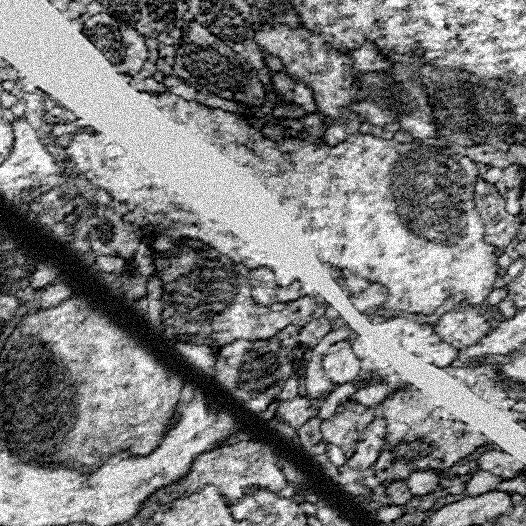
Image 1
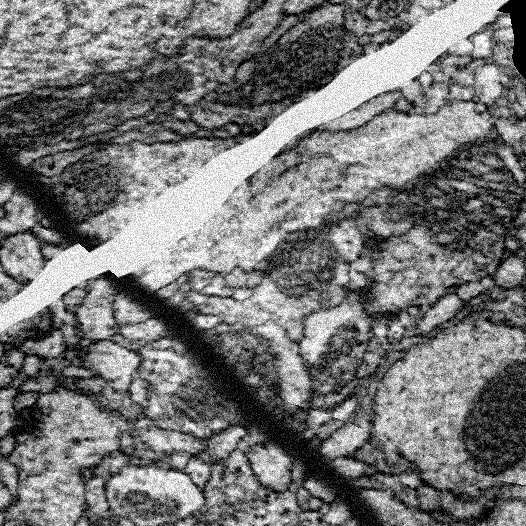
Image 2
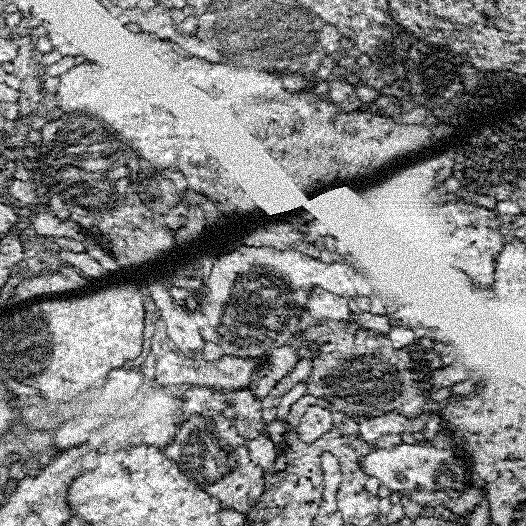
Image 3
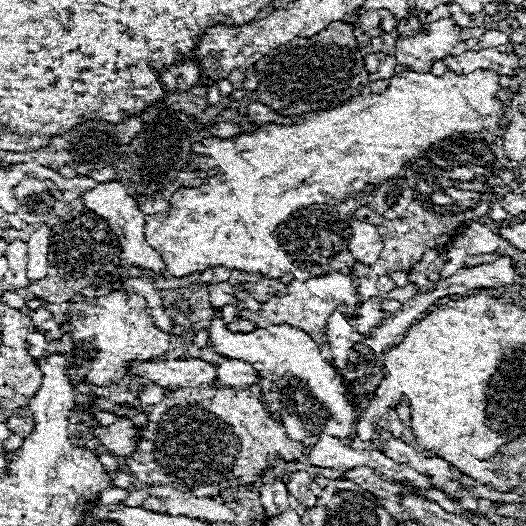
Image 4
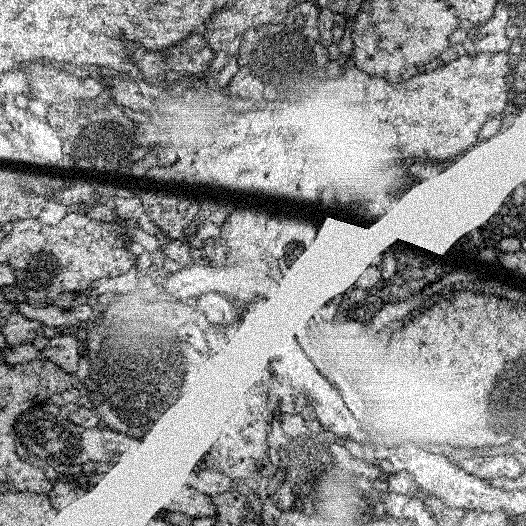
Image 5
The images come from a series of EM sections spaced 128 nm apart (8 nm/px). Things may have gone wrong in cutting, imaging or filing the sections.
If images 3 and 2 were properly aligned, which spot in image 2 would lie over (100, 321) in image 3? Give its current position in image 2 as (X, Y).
(423, 412)

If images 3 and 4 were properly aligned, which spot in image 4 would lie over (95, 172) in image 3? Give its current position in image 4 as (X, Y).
(447, 179)

